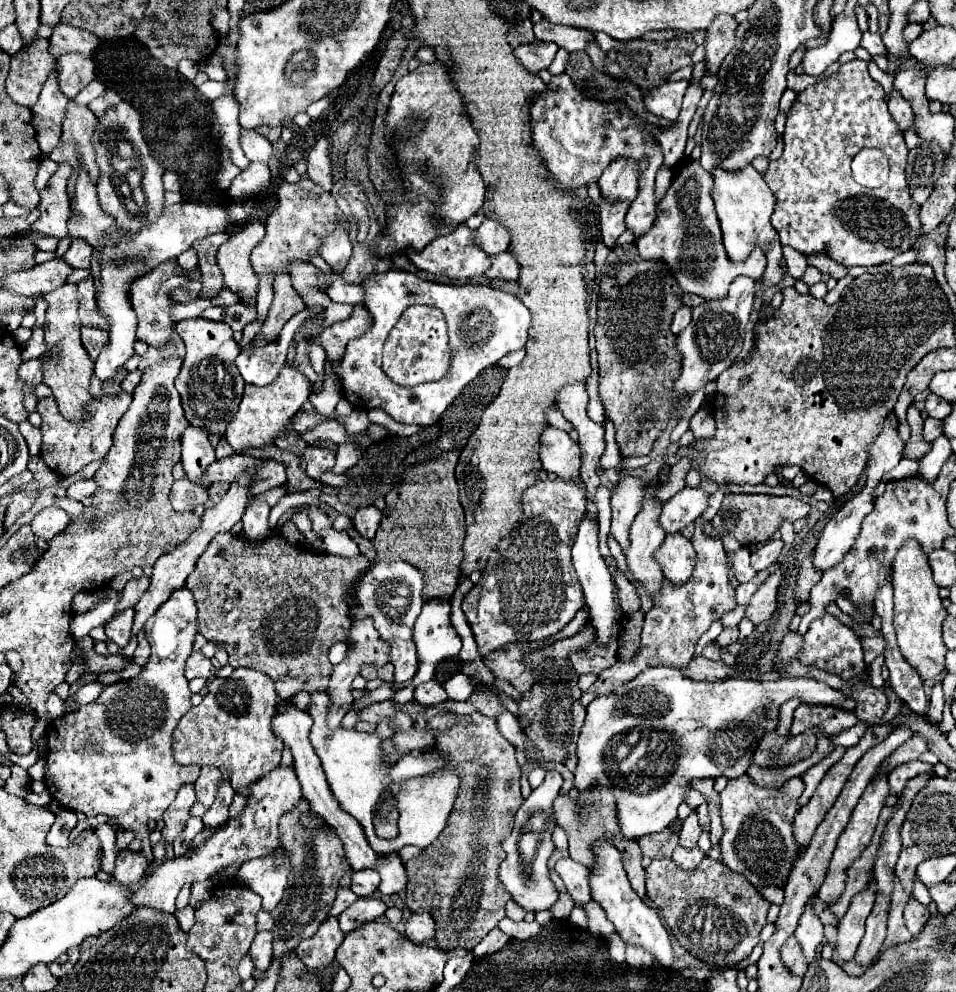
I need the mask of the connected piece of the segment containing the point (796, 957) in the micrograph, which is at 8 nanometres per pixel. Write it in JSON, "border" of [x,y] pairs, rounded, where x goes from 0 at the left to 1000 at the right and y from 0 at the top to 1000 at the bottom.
{"border":[[[826,944],[820,954],[816,956],[816,964],[818,964],[818,970],[822,974],[822,978],[826,982],[833,982],[833,984],[839,984],[845,976],[845,972],[841,972],[841,964],[837,960],[837,952],[831,944]]]}

